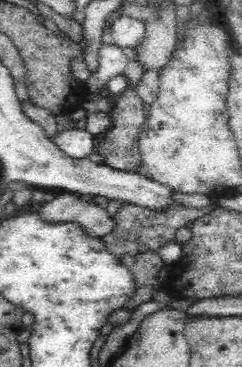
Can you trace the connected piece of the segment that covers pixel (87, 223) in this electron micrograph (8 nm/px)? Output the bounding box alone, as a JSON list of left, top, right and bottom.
[37,192,113,238]

